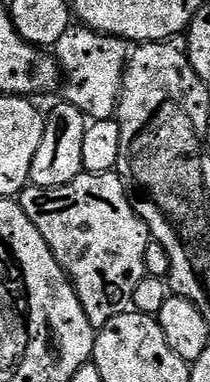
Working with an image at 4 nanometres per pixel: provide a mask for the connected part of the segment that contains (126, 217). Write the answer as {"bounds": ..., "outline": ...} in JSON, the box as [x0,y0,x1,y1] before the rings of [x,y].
{"bounds":[19,171,151,329],"outline":[[[82,171],[74,180],[58,188],[29,186],[20,193],[19,203],[27,218],[35,222],[35,230],[43,234],[43,242],[47,242],[51,254],[55,254],[59,266],[73,283],[73,289],[94,329],[104,328],[111,318],[132,309],[135,286],[139,286],[139,282],[147,275],[145,255],[151,237],[149,227],[138,218],[130,193],[116,171]]]}

